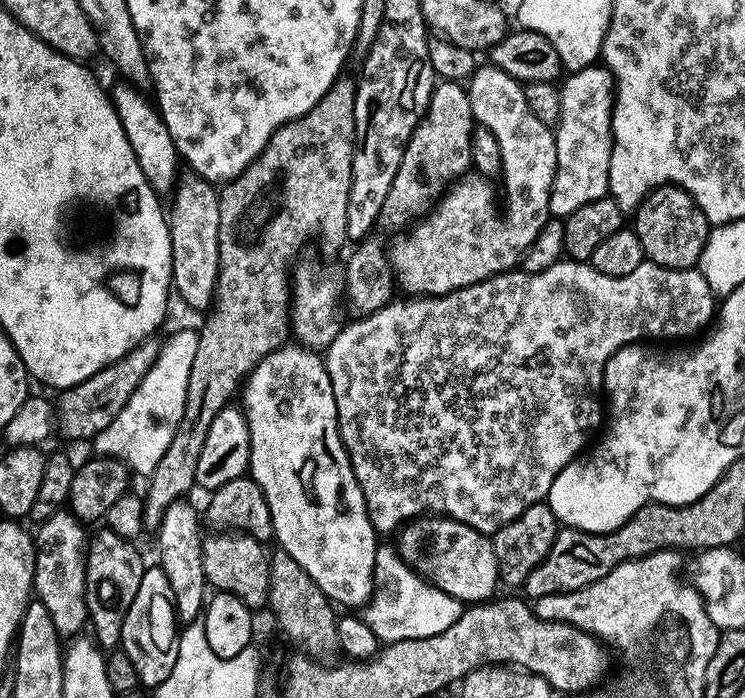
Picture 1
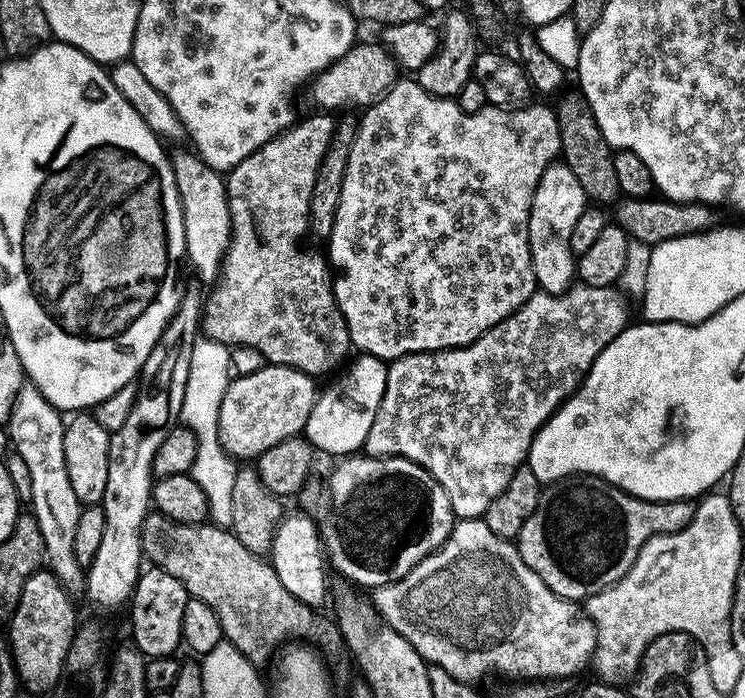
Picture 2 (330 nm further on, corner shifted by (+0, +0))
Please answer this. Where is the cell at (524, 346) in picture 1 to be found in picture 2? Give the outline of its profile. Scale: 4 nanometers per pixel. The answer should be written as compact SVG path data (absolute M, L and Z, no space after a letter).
M573 283L566 292L554 293L537 290L529 300L502 322L495 324L477 335L475 340L469 340L454 348L443 348L441 352L411 352L409 356L399 356L397 360L388 364L388 377L386 378L386 390L382 394L382 402L378 406L378 414L374 418L374 426L370 426L370 432L366 434L366 442L363 451L372 458L399 458L412 460L420 467L426 469L434 479L440 483L442 490L450 498L450 506L453 513L461 520L474 520L483 517L484 512L502 494L506 482L516 473L516 469L527 461L528 451L532 440L536 437L536 431L540 429L557 408L576 393L576 389L584 382L592 364L602 354L604 347L618 334L629 327L628 304L620 293L619 287L595 288L589 284Z

